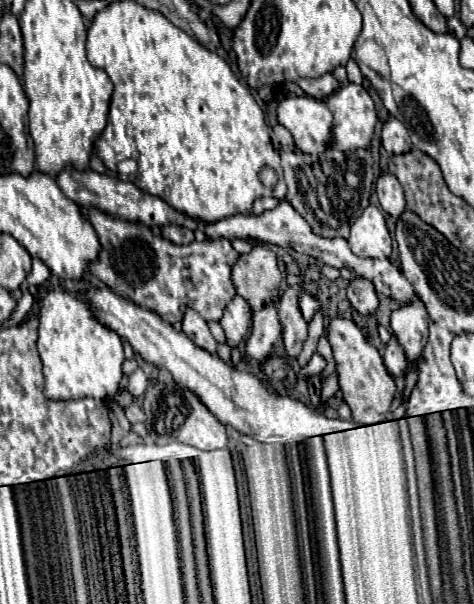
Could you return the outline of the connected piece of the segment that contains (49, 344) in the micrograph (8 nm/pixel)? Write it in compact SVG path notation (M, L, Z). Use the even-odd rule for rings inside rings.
M50 291L42 303L40 303L40 327L38 327L38 353L44 363L44 395L54 401L66 401L66 399L82 399L82 397L94 397L94 399L110 399L118 391L120 379L122 379L122 341L120 335L106 325L102 325L90 311L88 303L84 303L80 297L68 293L68 291Z

